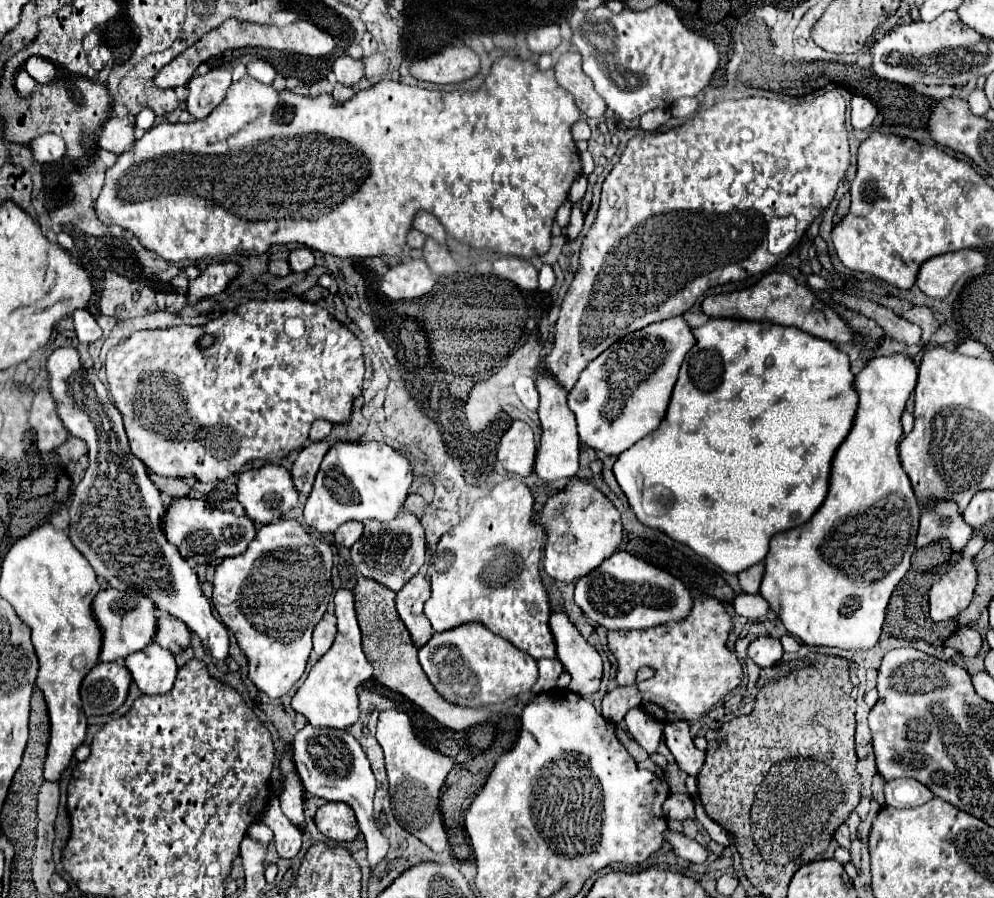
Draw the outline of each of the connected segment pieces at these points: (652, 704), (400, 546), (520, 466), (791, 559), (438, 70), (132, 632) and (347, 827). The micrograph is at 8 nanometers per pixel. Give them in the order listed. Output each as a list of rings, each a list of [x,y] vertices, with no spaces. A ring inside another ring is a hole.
[[[717,598],[695,600],[687,620],[675,624],[661,624],[659,628],[647,630],[608,631],[607,644],[619,666],[617,684],[637,684],[643,694],[643,710],[663,724],[675,720],[697,720],[741,682],[741,662],[727,648],[729,632],[731,616],[723,610]],[[643,664],[655,668],[655,676],[637,682],[637,672]]]
[[[399,512],[391,522],[365,522],[363,536],[351,546],[351,558],[365,578],[371,578],[393,592],[399,592],[425,562],[425,530],[417,516]]]
[[[515,420],[497,446],[497,460],[511,474],[527,478],[533,472],[535,452],[533,430],[523,420]]]
[[[903,354],[875,356],[863,366],[863,370],[855,376],[855,390],[859,394],[857,412],[855,412],[855,418],[853,418],[851,432],[847,434],[847,438],[843,440],[843,444],[837,448],[837,452],[833,456],[831,476],[829,476],[829,492],[827,492],[825,502],[809,518],[809,522],[803,522],[803,524],[799,524],[799,526],[795,526],[791,530],[779,532],[779,534],[775,534],[771,538],[771,548],[769,548],[769,554],[765,558],[765,576],[763,576],[759,594],[771,604],[773,612],[783,620],[787,632],[797,636],[797,638],[801,638],[801,642],[805,642],[805,644],[811,644],[811,646],[837,646],[837,648],[847,648],[847,650],[869,650],[871,646],[875,646],[875,642],[879,640],[879,634],[881,634],[881,626],[883,626],[883,620],[885,620],[885,608],[887,608],[887,602],[891,598],[891,592],[911,568],[911,554],[915,552],[915,538],[917,538],[917,528],[919,528],[921,514],[919,514],[919,504],[917,504],[917,498],[913,494],[909,476],[905,474],[905,470],[901,466],[897,448],[899,448],[899,442],[901,442],[901,436],[903,436],[899,420],[901,420],[901,414],[905,412],[905,402],[907,402],[907,398],[911,396],[911,392],[915,388],[915,380],[917,380],[915,362],[911,358],[907,358],[907,356],[903,356]],[[873,506],[877,506],[877,526],[865,526],[871,520],[869,518],[857,518],[857,516],[867,514]],[[849,520],[857,520],[857,526],[843,526]]]
[[[445,46],[441,52],[417,58],[409,68],[413,78],[453,84],[479,72],[479,56],[469,46]]]
[[[101,590],[93,600],[93,618],[101,628],[101,662],[115,662],[137,650],[143,650],[155,634],[155,604],[131,590]]]
[[[325,802],[315,814],[315,824],[321,834],[337,842],[347,842],[359,836],[355,814],[343,802]]]

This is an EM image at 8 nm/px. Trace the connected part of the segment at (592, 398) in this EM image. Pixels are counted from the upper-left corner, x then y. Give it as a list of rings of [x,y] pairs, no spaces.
[[[675,316],[637,330],[599,354],[581,372],[577,384],[569,392],[569,408],[577,416],[579,438],[595,450],[619,456],[657,430],[665,418],[677,372],[695,344],[697,338],[687,320]]]

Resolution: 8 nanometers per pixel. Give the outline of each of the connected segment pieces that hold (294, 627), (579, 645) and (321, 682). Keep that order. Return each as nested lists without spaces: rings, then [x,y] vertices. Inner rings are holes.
[[[281,518],[257,530],[247,552],[215,568],[211,600],[247,654],[251,682],[269,698],[285,696],[305,672],[313,628],[333,594],[331,564],[327,542],[307,534],[297,520]]]
[[[553,612],[549,624],[557,644],[557,658],[571,674],[569,690],[583,698],[595,694],[603,678],[603,662],[599,652],[579,634],[563,612]]]
[[[351,590],[335,592],[335,614],[337,614],[337,636],[327,654],[307,674],[305,682],[291,700],[295,712],[303,714],[315,728],[351,728],[359,720],[359,696],[357,688],[373,676],[373,666],[367,662],[361,650],[361,630],[355,616],[355,600]]]

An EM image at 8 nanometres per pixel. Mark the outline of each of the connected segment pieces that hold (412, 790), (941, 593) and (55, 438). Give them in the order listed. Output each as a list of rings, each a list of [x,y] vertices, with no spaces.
[[[383,710],[377,720],[377,742],[385,752],[385,766],[389,776],[389,794],[393,800],[393,814],[397,822],[427,844],[433,852],[445,852],[449,842],[439,816],[439,790],[453,768],[453,760],[419,740],[411,718],[403,710]]]
[[[961,558],[929,590],[929,614],[935,622],[951,620],[965,610],[973,598],[977,570],[969,558]]]
[[[47,386],[39,388],[33,398],[29,424],[37,434],[37,448],[41,452],[51,452],[69,438],[69,432],[59,420],[53,396]]]

